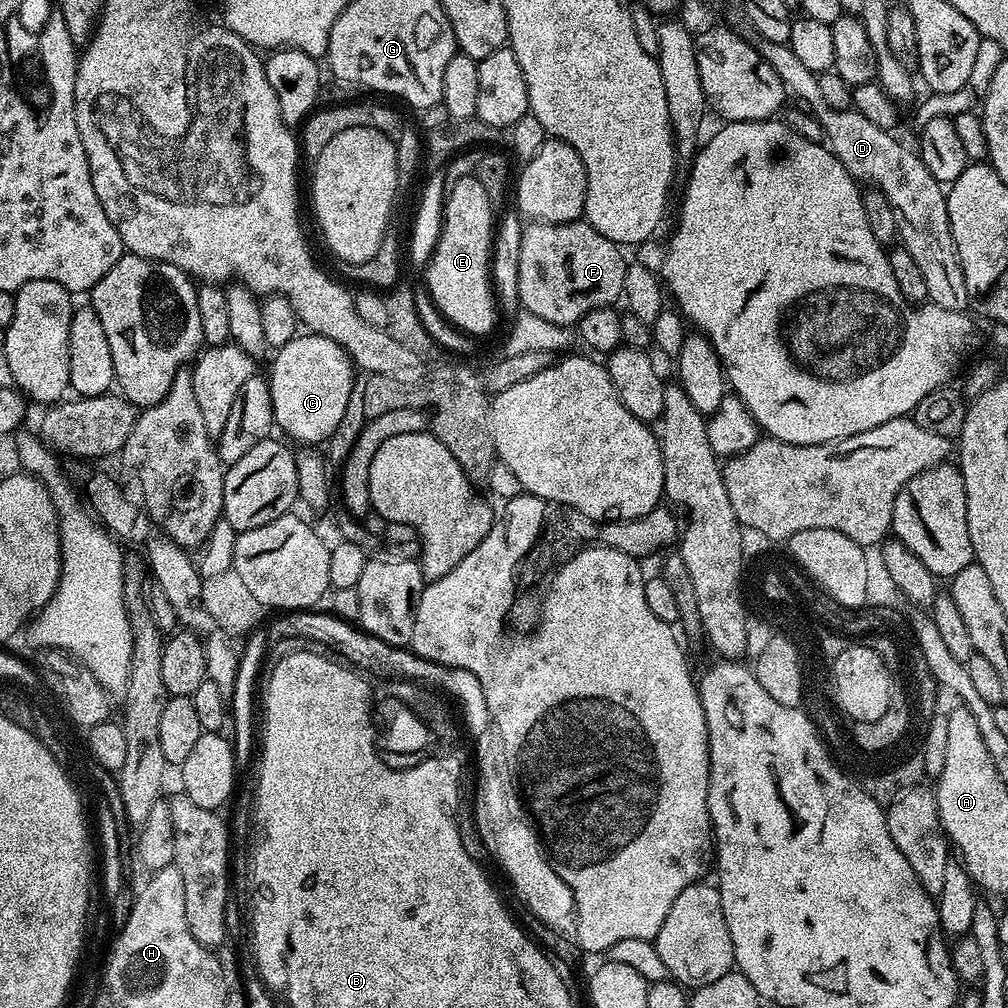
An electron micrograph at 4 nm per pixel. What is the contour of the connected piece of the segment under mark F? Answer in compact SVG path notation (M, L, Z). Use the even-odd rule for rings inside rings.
M583 219L572 220L569 224L542 224L532 222L523 229L521 234L521 257L518 260L518 294L520 295L520 308L530 314L538 314L538 318L546 318L546 322L554 322L565 326L579 325L580 319L586 314L590 314L590 310L598 310L599 308L611 308L617 302L616 299L620 295L625 295L626 281L630 276L630 268L626 263L624 265L624 256L621 245L610 242L610 238L606 238L602 234L598 234L598 230L594 230Z

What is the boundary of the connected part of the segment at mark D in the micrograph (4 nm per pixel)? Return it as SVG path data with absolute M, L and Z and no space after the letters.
M821 96L812 100L812 112L824 128L827 147L846 166L857 182L877 188L890 202L898 222L899 243L914 258L922 279L926 281L928 300L951 312L967 313L970 308L966 278L962 274L956 243L948 217L948 198L945 185L939 184L926 170L922 158L915 151L903 148L887 128L874 126L852 108L834 110L826 106Z

